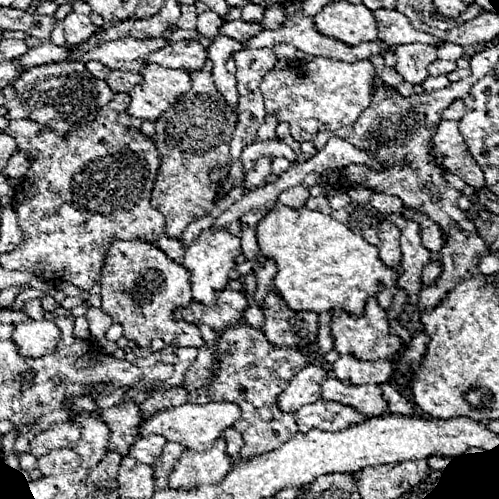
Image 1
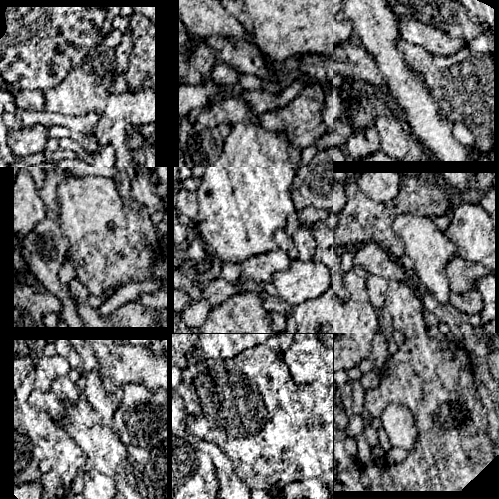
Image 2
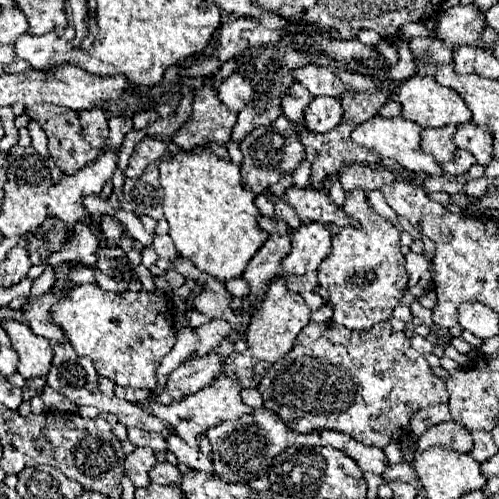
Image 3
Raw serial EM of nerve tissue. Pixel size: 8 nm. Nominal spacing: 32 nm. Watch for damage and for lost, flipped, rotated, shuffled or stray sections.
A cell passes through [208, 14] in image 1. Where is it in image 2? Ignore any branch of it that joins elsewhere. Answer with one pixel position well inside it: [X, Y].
[48, 368]

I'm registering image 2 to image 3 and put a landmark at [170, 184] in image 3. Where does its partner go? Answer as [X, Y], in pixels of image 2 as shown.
[233, 150]

